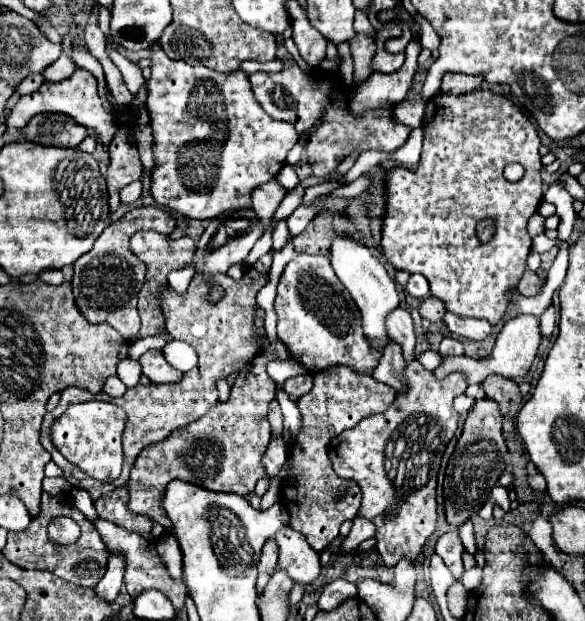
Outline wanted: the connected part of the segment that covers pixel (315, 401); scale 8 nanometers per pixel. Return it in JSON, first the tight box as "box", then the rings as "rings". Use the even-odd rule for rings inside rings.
{"box":[281,367,395,553],"rings":[[[333,367],[329,371],[317,373],[313,389],[297,401],[297,407],[303,415],[303,431],[299,439],[289,447],[289,463],[291,475],[283,481],[281,503],[287,507],[291,521],[289,525],[303,533],[309,545],[321,553],[337,535],[339,525],[345,519],[353,519],[361,505],[361,491],[355,483],[347,485],[341,477],[335,475],[327,447],[333,437],[337,437],[343,429],[355,427],[361,419],[383,413],[395,399],[395,391],[385,383],[375,381],[371,375],[357,375],[347,367]],[[343,487],[349,489],[347,499],[335,499]]]}

